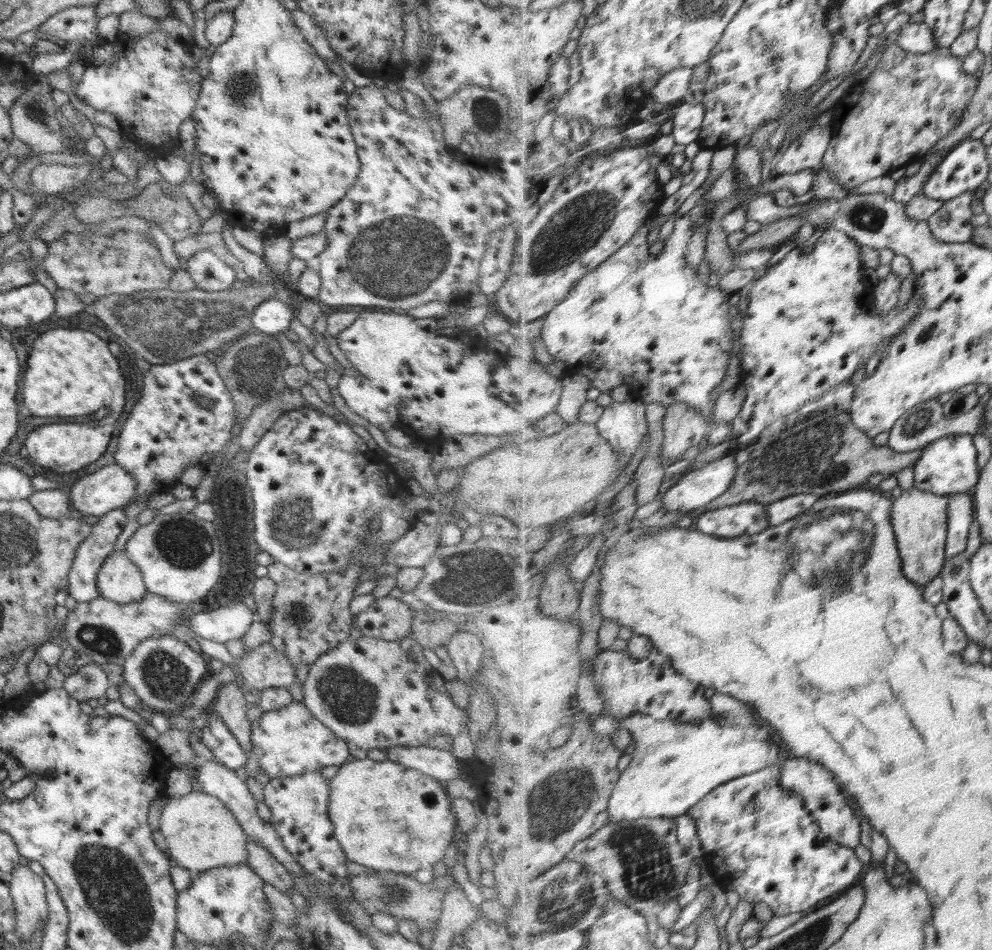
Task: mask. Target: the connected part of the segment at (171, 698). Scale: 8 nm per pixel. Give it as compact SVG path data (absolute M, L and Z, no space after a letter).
M180 634L162 635L140 641L124 659L124 680L153 712L180 713L209 676L208 658L194 652Z

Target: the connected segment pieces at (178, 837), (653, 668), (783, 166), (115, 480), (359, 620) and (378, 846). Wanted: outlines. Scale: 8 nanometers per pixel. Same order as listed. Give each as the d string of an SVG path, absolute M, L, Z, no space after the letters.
M202 790L184 796L172 796L162 810L160 832L168 843L167 855L184 868L191 879L204 871L247 862L247 835L223 802Z
M654 648L654 653L646 659L636 659L628 651L614 652L608 649L596 661L595 679L601 686L601 695L607 700L607 709L612 712L612 716L621 720L626 719L632 713L643 712L660 722L674 722L676 718L680 718L684 712L690 710L692 698L696 698L694 682L685 672L674 668L674 662L668 658L668 655L662 654L658 648Z
M816 126L814 130L808 131L801 141L792 144L778 161L773 174L797 174L809 168L813 168L817 174L824 173L828 169L824 160L834 136L832 127Z
M112 463L69 484L70 502L84 515L102 517L110 510L125 506L135 495L136 485L128 471Z
M389 596L376 599L370 608L353 616L353 622L362 635L384 641L400 641L413 632L410 607Z
M368 757L364 759L354 759L350 762L345 762L340 765L338 773L329 779L329 805L328 814L333 824L333 835L339 842L341 849L344 851L345 857L348 861L356 862L356 864L362 864L362 866L374 869L374 871L380 872L392 872L402 873L404 875L414 875L416 871L420 869L434 869L436 864L443 860L444 851L451 845L451 842L455 841L458 836L458 826L455 819L455 814L451 809L451 801L446 797L446 792L441 783L434 780L431 776L426 776L423 772L418 770L407 769L398 762L392 762L391 760L374 761Z

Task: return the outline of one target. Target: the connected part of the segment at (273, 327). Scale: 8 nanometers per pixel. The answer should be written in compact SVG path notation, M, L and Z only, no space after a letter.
M269 298L256 307L250 318L253 332L276 335L289 329L293 310L286 303Z

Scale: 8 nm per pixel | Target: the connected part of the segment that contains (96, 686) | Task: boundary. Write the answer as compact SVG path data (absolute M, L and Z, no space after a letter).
M92 662L68 676L63 689L76 700L87 701L90 698L104 698L109 687L108 683L104 669Z

